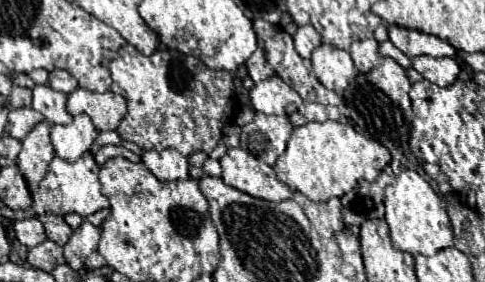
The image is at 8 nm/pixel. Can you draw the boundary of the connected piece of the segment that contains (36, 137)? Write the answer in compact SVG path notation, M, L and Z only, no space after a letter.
M39 122L33 126L33 130L23 138L23 150L17 158L17 164L21 168L21 174L25 176L29 190L35 192L43 176L47 174L47 166L51 158L55 156L53 144L49 140L51 126L49 122Z

